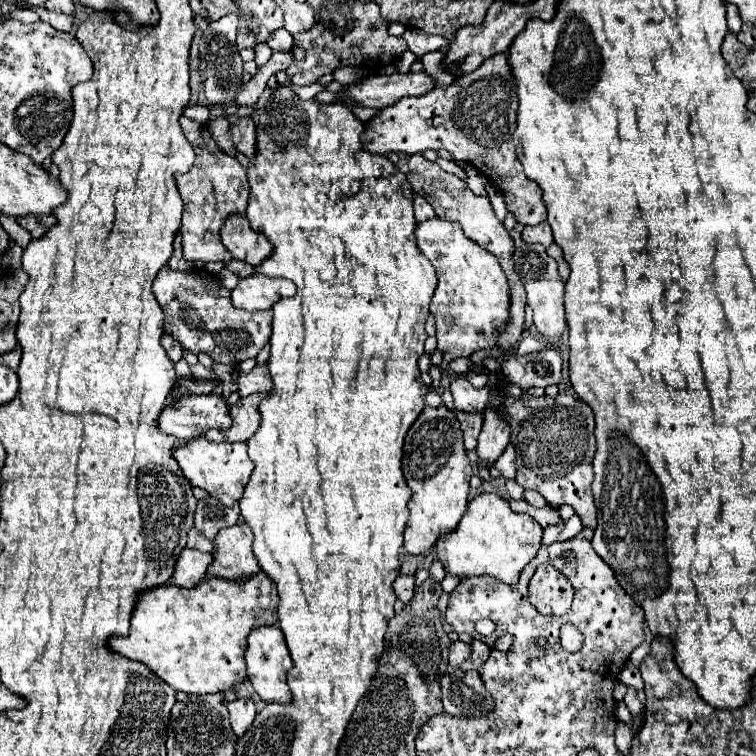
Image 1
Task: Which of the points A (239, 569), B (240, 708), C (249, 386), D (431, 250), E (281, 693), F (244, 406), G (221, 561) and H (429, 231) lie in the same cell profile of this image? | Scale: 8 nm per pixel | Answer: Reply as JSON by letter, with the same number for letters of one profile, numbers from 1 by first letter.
{"A":1,"B":2,"C":3,"D":4,"E":5,"F":6,"G":1,"H":4}

